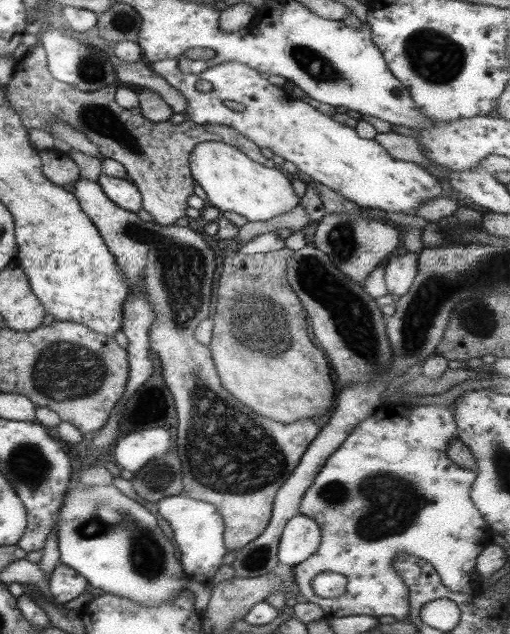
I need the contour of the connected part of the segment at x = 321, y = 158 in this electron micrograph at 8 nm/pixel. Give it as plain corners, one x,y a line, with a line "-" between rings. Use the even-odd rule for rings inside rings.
166,59
159,60
158,62
153,62
150,64
150,68
158,74
160,78
163,78
168,84
172,85
174,89
178,90
178,93
182,94
182,97
186,99
186,108
183,113
185,120
190,120
193,124
196,125
224,125
227,128
233,129
237,134
244,136
247,140
254,142
255,146
259,148
267,148
276,154
276,156
280,156
284,160
288,160
294,163
297,171
303,172
308,175
312,179
314,183
322,184
330,190
336,192
336,194
342,195
346,200
354,202
359,207
363,207
366,209
370,208
379,208
380,210
384,210
385,212
402,212
403,214
414,214
414,209
420,205
420,203
424,203
426,199
432,199
434,197
440,197
441,188
439,183
435,180
434,177
430,176
428,172
424,171
420,166
414,164
412,162
404,162
402,160
396,160
396,158
392,158
390,154
386,153
373,139
362,139
356,135
356,132
353,130
353,125
351,122
347,124
342,124
338,122
334,122
330,116
324,116
324,114
320,114
318,110
314,110
312,106
308,106
306,102
302,102
298,99
290,98
290,95
284,91
281,87
277,87
272,85
266,81
266,79
261,78
259,76
259,72
256,70
252,70
252,68
248,68
246,64
240,64
240,62
220,62
220,64
216,64
216,66
212,66
212,68
206,68
206,70
202,70
202,72
198,72
198,74
182,74
180,70
178,70
178,64
176,59
-
196,80
206,80
206,82
210,82
212,85
212,89
207,92
197,91
194,88
194,82
-
224,101
232,101
238,104
242,104
244,106
244,110
242,112
233,112
229,110
226,106
224,106

